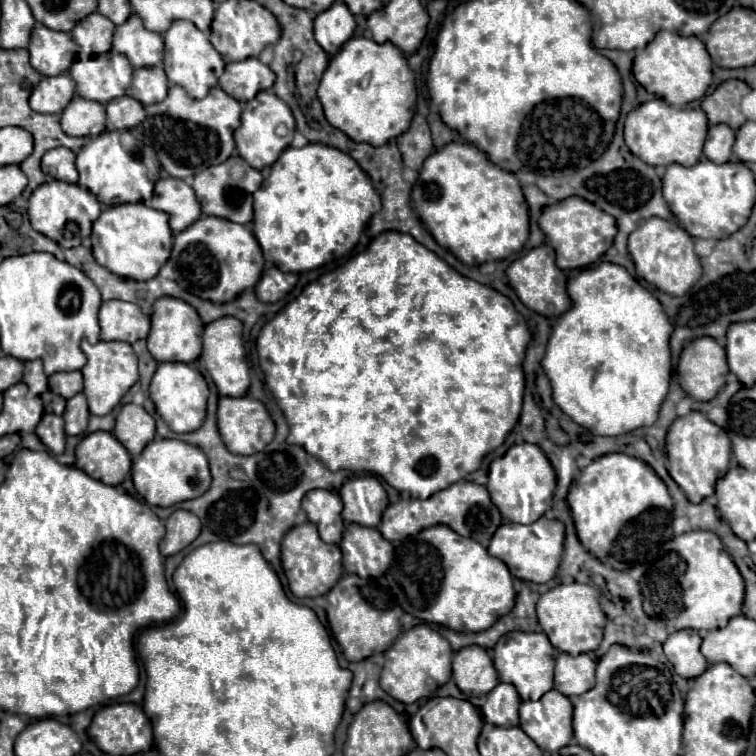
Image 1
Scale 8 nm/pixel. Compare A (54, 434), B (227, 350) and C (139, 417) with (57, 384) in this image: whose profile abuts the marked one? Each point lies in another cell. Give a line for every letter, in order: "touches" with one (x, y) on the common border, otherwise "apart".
A: apart
B: apart
C: apart

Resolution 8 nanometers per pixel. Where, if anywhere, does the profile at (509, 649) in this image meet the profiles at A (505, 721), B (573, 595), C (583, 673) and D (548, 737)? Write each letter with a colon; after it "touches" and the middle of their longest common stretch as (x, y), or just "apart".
A: touches (514, 686)
B: touches (549, 640)
C: touches (553, 670)
D: touches (537, 698)

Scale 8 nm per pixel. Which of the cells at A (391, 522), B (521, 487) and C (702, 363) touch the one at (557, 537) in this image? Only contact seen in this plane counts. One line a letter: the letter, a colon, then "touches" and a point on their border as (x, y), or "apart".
A: touches (493, 535)
B: touches (524, 523)
C: apart

